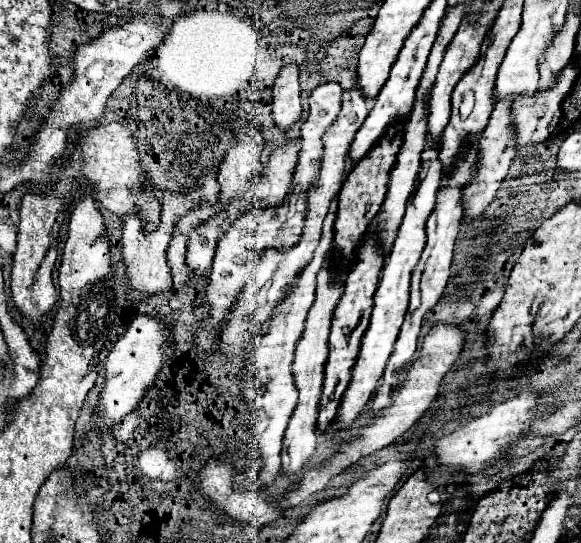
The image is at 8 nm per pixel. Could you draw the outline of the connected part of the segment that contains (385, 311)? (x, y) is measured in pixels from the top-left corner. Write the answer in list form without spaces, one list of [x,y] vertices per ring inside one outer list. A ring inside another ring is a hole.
[[[435,142],[435,146],[425,144],[415,192],[411,194],[411,198],[407,202],[405,218],[403,218],[403,222],[397,230],[397,238],[395,238],[393,248],[389,252],[389,260],[383,268],[383,274],[381,274],[381,280],[379,280],[379,290],[375,292],[375,306],[373,306],[371,322],[369,322],[367,334],[363,336],[361,352],[359,352],[359,358],[357,358],[355,368],[353,368],[353,378],[351,378],[351,382],[345,390],[345,396],[343,396],[343,402],[339,406],[339,416],[335,420],[337,428],[347,428],[355,422],[355,418],[359,416],[359,412],[365,408],[371,394],[375,392],[375,388],[377,388],[377,384],[383,376],[385,364],[387,364],[387,360],[393,352],[393,344],[397,340],[403,318],[407,314],[411,272],[417,266],[421,252],[423,252],[423,246],[425,246],[425,222],[427,222],[431,210],[435,208],[435,196],[437,196],[437,190],[439,190],[439,184],[441,184],[441,174],[443,174],[443,164],[439,162],[439,142]]]

